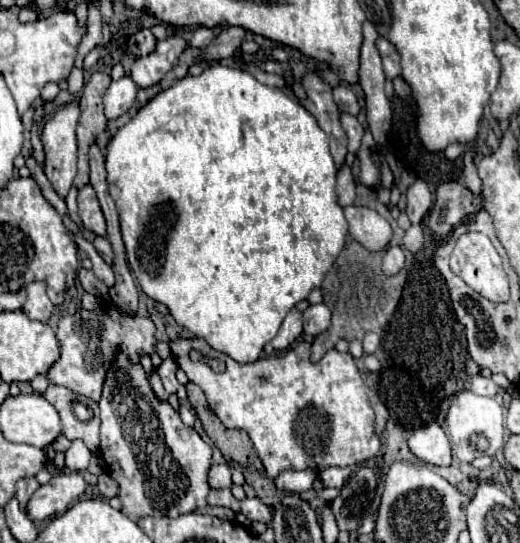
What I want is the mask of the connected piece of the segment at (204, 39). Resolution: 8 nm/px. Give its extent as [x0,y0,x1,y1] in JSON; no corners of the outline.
[189,26,215,50]

